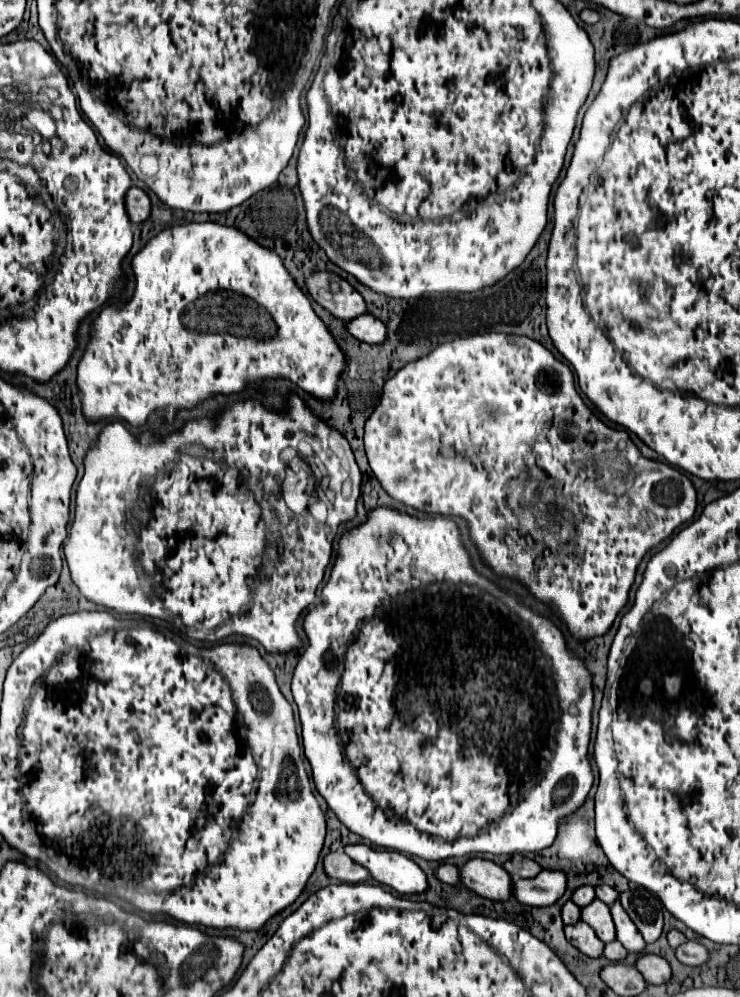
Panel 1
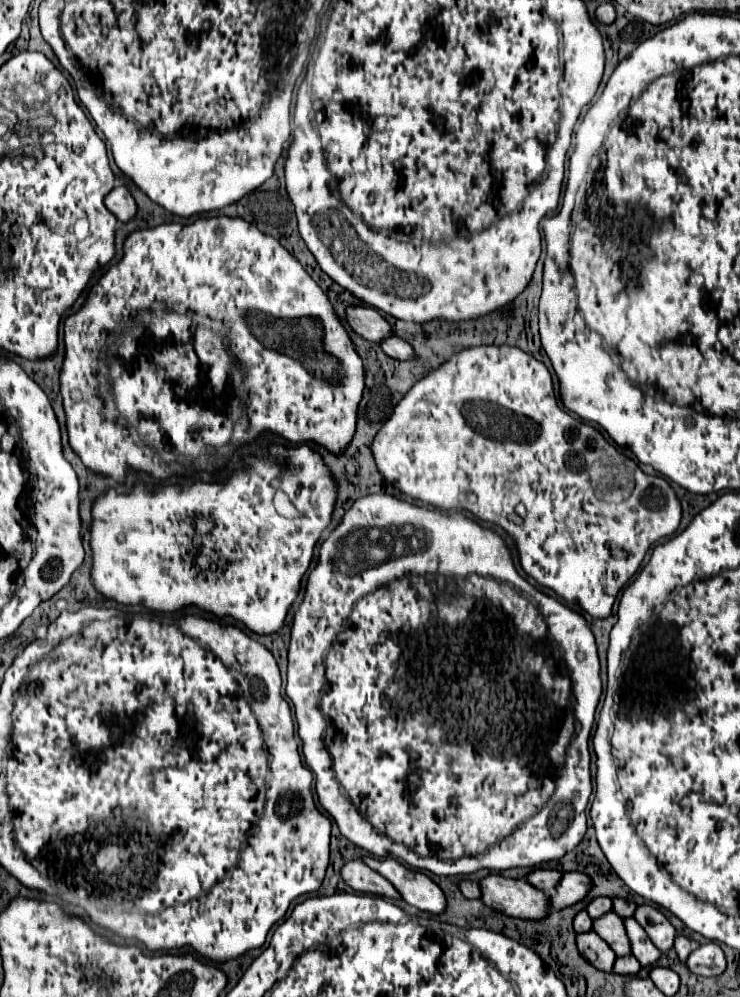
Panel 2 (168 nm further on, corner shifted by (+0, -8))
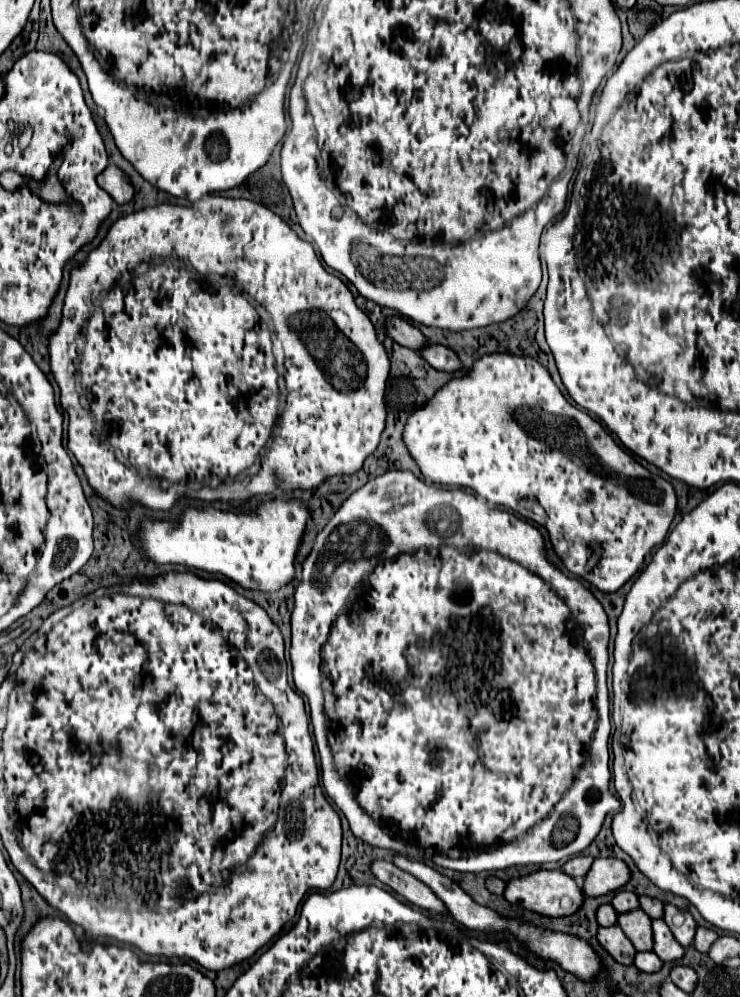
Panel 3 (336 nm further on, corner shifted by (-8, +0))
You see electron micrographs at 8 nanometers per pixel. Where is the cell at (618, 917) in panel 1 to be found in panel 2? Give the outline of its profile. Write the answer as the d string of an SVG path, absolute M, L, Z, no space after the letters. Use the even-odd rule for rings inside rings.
M626 919L626 927L628 927L628 937L632 943L632 955L640 961L642 967L654 965L660 959L660 951L656 949L656 945L648 939L644 927L640 927L640 923L636 919Z

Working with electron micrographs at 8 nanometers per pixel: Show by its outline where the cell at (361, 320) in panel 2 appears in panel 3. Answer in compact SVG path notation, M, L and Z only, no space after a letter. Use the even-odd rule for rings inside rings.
M386 317L384 327L396 343L400 343L408 349L418 349L424 343L428 343L416 325L412 325L410 321L406 321L402 317Z

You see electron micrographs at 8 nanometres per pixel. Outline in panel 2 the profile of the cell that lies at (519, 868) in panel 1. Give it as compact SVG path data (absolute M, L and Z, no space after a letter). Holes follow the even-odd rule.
M536 869L528 875L528 881L534 883L534 887L538 887L540 891L544 891L548 895L554 893L560 879L562 879L562 871L558 871L558 869Z

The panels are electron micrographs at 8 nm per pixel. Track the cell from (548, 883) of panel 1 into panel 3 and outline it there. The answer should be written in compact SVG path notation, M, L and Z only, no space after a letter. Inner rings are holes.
M594 859L590 871L584 877L582 891L586 897L598 897L606 895L622 885L626 885L630 879L628 867L620 859Z

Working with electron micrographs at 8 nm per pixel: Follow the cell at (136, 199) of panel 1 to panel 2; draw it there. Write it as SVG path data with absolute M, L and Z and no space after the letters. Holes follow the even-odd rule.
M118 185L114 187L106 197L104 197L104 203L106 207L114 213L114 217L122 223L130 221L136 213L136 203L132 199L132 195L128 193L128 189L124 185Z

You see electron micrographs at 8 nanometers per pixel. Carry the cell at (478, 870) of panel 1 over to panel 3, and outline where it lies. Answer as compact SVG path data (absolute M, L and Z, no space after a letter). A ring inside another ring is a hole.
M536 871L526 877L516 877L506 883L504 897L508 903L520 903L524 909L546 915L546 917L564 917L572 915L584 901L582 889L572 877L562 871Z

